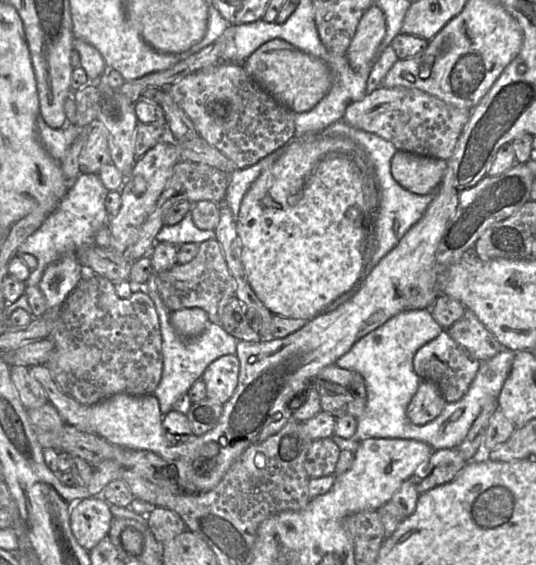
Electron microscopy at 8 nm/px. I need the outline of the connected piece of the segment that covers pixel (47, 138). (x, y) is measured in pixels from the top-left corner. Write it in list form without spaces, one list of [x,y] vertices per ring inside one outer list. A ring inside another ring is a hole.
[[[38,115],[36,125],[42,145],[50,156],[59,161],[75,139],[80,136],[81,128],[71,122],[68,122],[65,127],[53,129]]]

